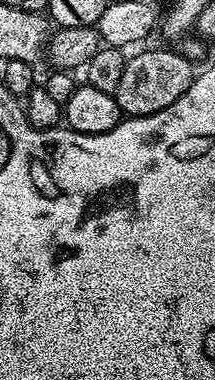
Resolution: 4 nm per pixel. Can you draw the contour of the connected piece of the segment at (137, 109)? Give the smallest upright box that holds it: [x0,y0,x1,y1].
[116,49,195,118]

